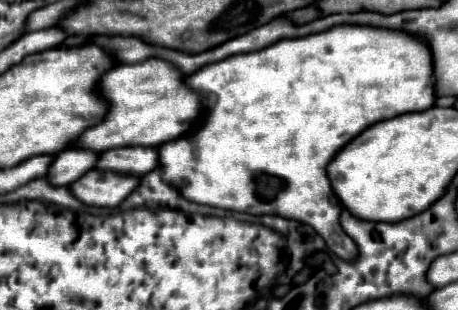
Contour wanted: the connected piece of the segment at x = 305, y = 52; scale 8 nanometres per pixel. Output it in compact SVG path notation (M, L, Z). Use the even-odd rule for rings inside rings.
M338 25L338 27L332 27L328 31L306 35L306 37L300 37L300 39L282 39L282 41L276 41L274 45L260 49L260 51L254 51L254 53L232 55L224 61L206 65L206 67L202 67L200 71L196 71L194 75L188 77L190 87L196 89L198 93L202 93L202 103L208 111L208 117L206 117L204 125L198 131L194 131L194 135L180 137L180 139L170 141L170 143L160 147L160 167L166 171L166 181L174 187L180 187L180 193L194 203L222 207L222 209L230 209L230 211L244 211L244 213L250 213L250 215L280 215L280 217L302 221L302 223L306 223L306 225L310 225L318 231L318 235L326 241L326 245L332 253L336 253L340 259L350 261L358 255L358 247L340 227L340 213L342 213L344 207L342 207L340 199L336 197L336 193L330 185L328 165L350 139L358 137L370 125L374 125L382 119L398 117L402 113L410 113L410 111L414 113L414 111L430 109L436 101L434 71L432 69L434 67L432 67L430 45L424 37L402 33L402 31L392 31L392 29L374 29L374 27L368 27L368 25Z

